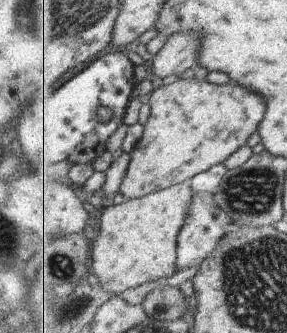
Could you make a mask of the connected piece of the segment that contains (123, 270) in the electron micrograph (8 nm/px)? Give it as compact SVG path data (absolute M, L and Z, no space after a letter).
M189 183L177 184L165 190L153 192L145 198L127 199L126 202L119 205L103 209L100 216L100 232L91 247L90 270L97 276L98 283L109 294L119 295L129 288L167 278L178 271L177 242L180 239L180 232L185 226L185 220L188 220L195 192Z

